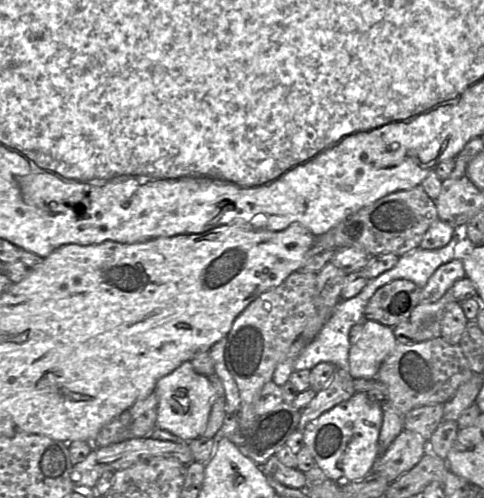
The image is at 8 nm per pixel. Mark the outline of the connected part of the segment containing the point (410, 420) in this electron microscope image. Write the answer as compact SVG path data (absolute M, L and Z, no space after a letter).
M444 404L414 408L403 416L404 429L421 435L428 442L443 416Z

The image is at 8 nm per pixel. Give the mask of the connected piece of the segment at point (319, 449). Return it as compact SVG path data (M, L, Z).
M356 392L350 399L341 402L310 421L304 431L304 445L310 450L316 466L336 482L358 481L367 476L379 456L378 439L383 422L383 409L379 402L369 399L366 392Z

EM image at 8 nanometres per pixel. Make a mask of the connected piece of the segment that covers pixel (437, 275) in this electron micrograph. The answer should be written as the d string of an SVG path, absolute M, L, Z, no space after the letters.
M454 258L452 261L441 265L421 289L419 304L437 302L456 281L465 276L463 262L460 259Z

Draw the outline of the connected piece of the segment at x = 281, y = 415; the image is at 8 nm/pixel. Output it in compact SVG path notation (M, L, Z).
M311 388L298 393L290 403L282 403L272 411L256 418L245 432L242 453L254 463L262 466L275 455L295 432L306 406L316 396Z

